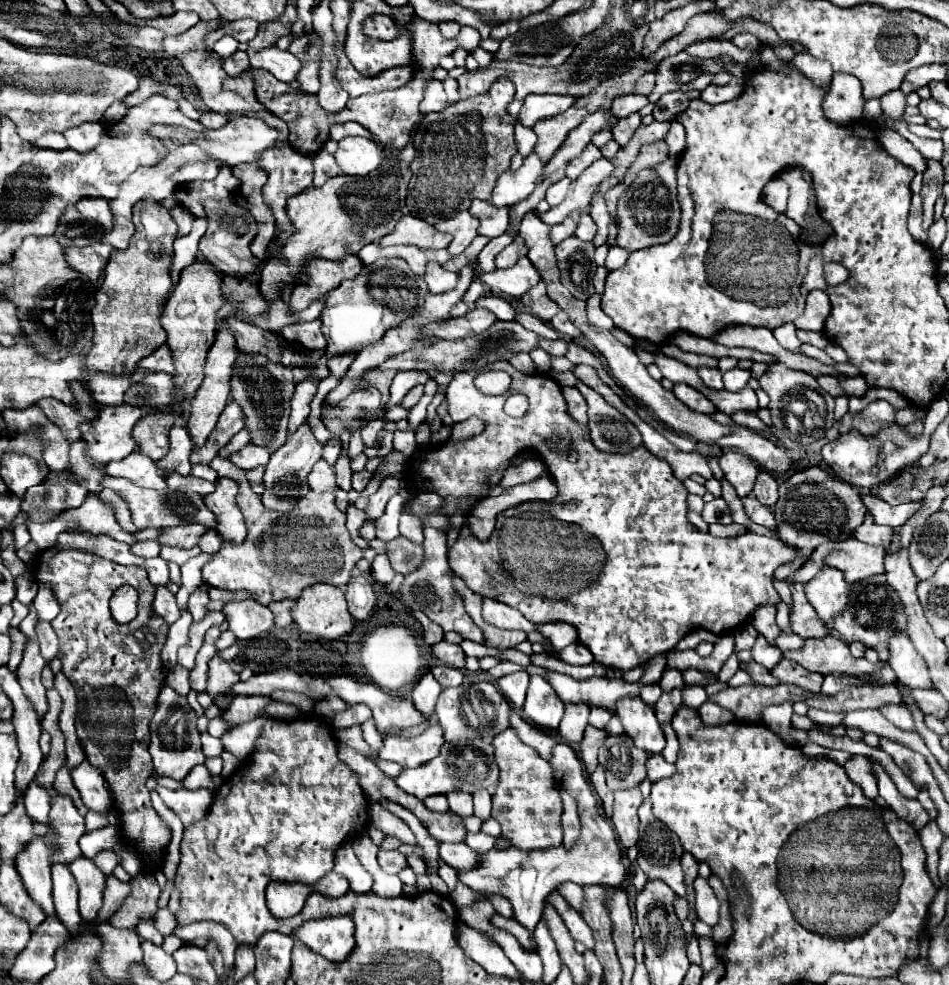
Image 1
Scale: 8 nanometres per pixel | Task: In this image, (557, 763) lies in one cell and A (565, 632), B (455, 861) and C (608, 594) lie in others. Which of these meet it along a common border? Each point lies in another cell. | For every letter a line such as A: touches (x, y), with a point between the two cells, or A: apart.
A: apart
B: touches (472, 866)
C: apart

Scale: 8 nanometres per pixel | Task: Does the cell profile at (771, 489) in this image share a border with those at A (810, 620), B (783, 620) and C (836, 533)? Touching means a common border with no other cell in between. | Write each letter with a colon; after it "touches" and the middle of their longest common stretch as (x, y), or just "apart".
A: apart
B: apart
C: touches (778, 493)

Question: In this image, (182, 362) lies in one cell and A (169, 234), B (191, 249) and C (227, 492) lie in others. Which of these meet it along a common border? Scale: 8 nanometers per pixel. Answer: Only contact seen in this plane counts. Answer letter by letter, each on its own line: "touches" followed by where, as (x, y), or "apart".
A: touches (164, 311)
B: touches (183, 267)
C: apart

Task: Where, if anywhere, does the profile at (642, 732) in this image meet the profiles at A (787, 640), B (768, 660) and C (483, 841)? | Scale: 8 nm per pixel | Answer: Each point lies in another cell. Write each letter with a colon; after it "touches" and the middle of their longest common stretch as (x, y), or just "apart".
A: apart
B: apart
C: apart

